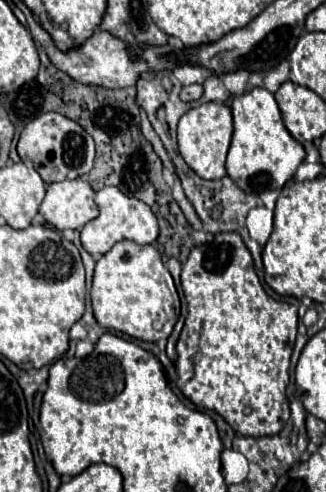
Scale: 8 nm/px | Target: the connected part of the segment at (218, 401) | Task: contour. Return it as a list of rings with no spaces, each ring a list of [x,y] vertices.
[[[216,233],[210,243],[190,251],[182,267],[182,291],[188,301],[186,323],[176,345],[178,387],[182,395],[198,407],[220,413],[240,435],[278,435],[290,417],[286,387],[290,381],[288,367],[299,322],[297,307],[274,301],[266,295],[254,271],[252,255],[238,233]]]

